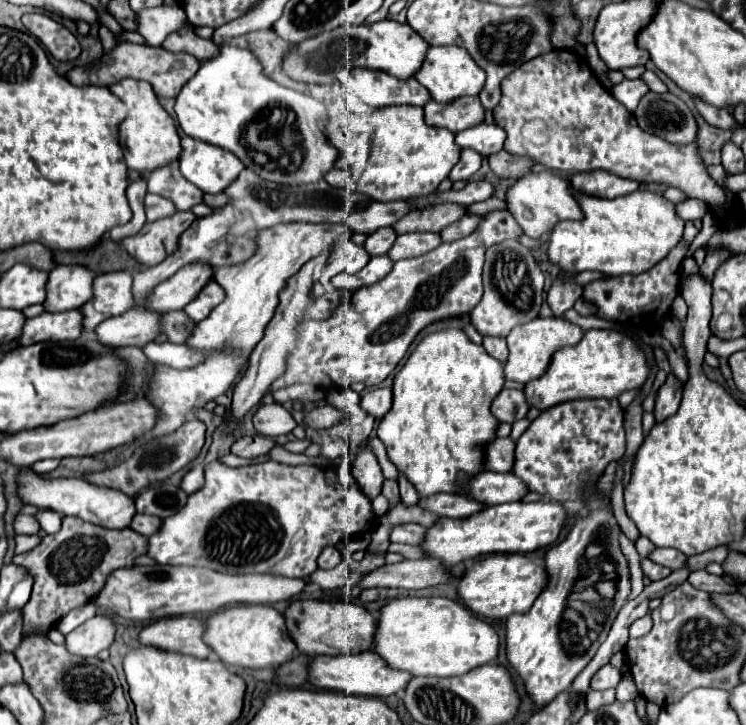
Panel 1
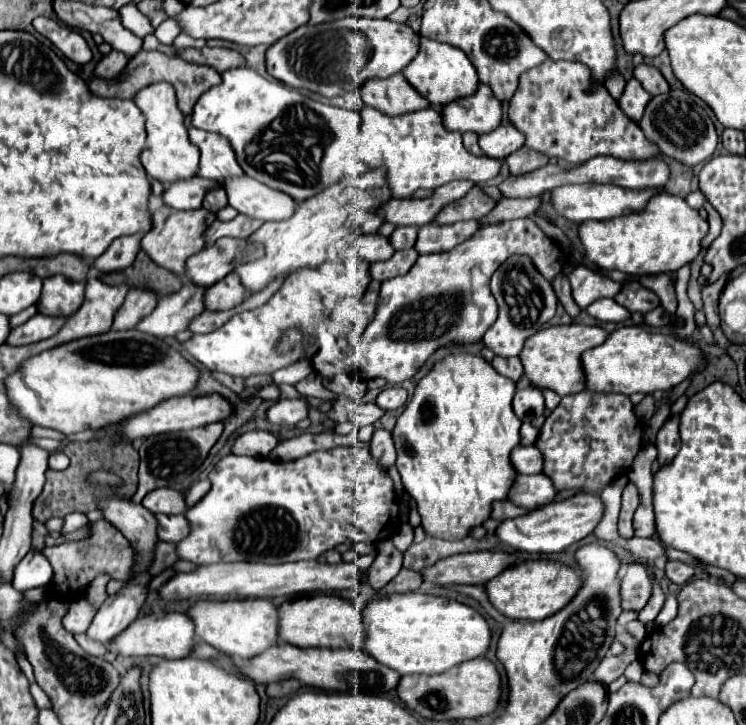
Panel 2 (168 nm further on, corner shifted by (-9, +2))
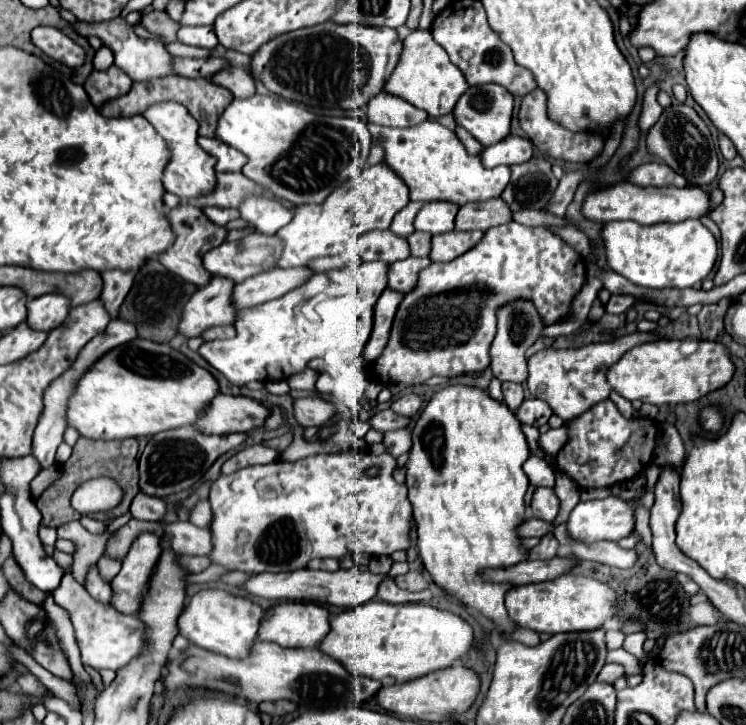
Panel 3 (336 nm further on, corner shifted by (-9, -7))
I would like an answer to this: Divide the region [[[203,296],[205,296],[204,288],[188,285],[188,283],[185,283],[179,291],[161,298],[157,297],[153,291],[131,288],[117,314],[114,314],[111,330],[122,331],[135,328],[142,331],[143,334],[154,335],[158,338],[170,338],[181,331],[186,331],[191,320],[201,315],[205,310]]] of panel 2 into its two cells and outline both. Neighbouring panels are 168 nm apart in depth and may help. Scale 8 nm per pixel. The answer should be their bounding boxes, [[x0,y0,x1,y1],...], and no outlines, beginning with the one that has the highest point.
[[135,283,205,338],[111,288,158,330]]

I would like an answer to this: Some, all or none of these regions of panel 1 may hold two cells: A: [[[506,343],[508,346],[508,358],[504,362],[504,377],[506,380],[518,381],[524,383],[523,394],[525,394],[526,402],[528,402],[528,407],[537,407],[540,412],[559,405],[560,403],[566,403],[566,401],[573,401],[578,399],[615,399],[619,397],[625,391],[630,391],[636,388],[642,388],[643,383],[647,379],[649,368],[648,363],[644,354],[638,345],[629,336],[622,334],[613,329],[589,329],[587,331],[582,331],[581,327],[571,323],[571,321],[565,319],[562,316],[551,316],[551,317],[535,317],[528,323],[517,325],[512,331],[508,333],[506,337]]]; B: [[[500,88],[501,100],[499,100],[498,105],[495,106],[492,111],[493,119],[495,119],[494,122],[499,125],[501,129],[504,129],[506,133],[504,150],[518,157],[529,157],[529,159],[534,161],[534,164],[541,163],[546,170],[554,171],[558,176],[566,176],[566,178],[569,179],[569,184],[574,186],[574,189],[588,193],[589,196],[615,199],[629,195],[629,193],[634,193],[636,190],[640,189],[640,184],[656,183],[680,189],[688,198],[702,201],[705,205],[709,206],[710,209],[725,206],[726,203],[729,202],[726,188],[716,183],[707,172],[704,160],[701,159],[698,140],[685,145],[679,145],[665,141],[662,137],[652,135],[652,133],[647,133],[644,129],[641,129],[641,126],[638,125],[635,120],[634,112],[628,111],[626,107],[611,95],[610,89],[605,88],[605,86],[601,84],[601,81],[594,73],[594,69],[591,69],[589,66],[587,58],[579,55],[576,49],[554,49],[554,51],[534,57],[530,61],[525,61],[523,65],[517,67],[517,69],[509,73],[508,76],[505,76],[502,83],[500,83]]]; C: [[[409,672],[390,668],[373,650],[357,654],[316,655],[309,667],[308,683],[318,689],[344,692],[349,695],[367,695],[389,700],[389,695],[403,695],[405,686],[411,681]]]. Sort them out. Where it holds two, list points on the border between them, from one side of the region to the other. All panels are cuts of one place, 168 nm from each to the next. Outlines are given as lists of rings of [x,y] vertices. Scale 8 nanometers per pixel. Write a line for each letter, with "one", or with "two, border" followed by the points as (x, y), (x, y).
A: two, border (584, 332), (574, 344), (562, 346), (548, 360), (544, 370), (524, 384)
B: two, border (569, 179), (576, 172), (599, 169), (612, 172), (622, 178), (630, 178), (639, 184)
C: one

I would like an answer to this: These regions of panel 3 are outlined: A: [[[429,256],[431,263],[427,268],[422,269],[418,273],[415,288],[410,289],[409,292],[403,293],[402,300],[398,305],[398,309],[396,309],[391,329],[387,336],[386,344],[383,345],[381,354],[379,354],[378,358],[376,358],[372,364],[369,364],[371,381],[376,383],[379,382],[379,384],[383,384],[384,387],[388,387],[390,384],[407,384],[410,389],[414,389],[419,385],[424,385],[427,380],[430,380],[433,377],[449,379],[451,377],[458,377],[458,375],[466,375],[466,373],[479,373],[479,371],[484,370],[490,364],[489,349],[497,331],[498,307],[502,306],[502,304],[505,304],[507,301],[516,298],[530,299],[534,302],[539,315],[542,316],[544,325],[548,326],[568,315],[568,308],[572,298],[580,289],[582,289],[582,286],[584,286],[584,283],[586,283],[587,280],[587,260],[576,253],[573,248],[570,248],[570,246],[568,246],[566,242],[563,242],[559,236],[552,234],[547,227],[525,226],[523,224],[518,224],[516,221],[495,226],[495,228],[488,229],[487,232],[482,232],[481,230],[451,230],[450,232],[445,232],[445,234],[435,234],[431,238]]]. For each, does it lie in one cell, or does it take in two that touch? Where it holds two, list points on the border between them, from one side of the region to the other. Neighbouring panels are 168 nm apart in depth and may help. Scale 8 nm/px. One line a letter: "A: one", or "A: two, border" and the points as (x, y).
A: two, border (484, 232), (469, 250), (450, 261), (431, 262)

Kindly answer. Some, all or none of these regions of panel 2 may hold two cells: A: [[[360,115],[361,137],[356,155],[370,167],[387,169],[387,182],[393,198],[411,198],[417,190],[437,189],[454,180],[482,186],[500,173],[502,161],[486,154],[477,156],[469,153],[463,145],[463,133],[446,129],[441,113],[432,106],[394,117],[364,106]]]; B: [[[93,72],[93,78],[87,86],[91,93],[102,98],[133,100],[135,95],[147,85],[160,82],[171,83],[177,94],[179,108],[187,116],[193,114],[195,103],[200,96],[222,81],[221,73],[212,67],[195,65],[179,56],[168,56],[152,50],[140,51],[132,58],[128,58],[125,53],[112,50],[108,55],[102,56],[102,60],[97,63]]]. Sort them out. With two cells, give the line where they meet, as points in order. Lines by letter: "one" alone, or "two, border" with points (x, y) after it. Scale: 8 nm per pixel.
A: one
B: two, border (129, 58), (118, 77), (112, 80), (98, 77), (93, 78)

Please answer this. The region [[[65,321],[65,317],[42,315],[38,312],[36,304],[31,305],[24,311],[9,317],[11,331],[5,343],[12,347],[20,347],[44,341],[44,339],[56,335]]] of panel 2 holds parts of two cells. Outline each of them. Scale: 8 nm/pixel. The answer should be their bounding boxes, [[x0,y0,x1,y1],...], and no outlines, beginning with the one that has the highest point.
[[9,304,38,327],[5,312,65,347]]

